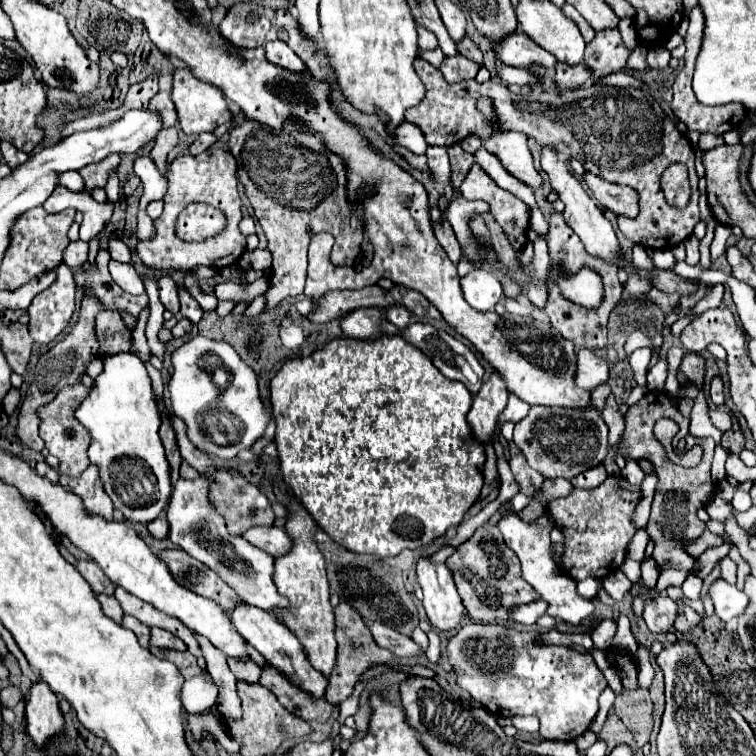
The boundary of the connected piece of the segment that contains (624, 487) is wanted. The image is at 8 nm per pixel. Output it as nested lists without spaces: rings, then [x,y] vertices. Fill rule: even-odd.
[[[609,476],[595,490],[573,490],[571,496],[553,500],[547,510],[555,518],[555,526],[565,532],[565,554],[561,568],[575,580],[585,580],[589,574],[605,578],[619,570],[625,560],[627,544],[637,532],[633,524],[633,512],[641,500],[641,488],[629,484],[623,476]]]

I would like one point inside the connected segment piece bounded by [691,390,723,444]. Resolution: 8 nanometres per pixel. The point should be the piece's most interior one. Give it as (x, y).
(701, 425)

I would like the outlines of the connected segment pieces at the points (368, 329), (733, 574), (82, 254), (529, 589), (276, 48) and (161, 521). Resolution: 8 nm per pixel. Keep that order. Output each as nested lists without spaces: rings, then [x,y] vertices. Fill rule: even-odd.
[[[359,308],[353,310],[351,314],[345,314],[341,318],[341,330],[345,336],[359,338],[359,340],[369,340],[379,336],[379,324],[385,314],[375,308]]]
[[[729,556],[721,558],[721,578],[729,584],[735,584],[737,581],[737,564]]]
[[[83,240],[69,242],[67,250],[63,252],[63,262],[69,268],[79,268],[85,264],[85,260],[87,260],[87,242],[83,242]]]
[[[489,522],[477,528],[469,540],[457,546],[445,564],[453,572],[457,592],[463,598],[463,604],[469,616],[483,624],[509,622],[511,608],[539,600],[539,594],[535,592],[535,588],[527,584],[521,576],[519,558],[515,558],[515,554],[511,554],[511,548],[503,542],[499,528]]]
[[[281,40],[267,42],[265,50],[267,50],[269,62],[273,62],[275,66],[281,66],[281,68],[287,68],[287,70],[295,70],[297,74],[307,74],[309,72],[305,62],[285,42],[281,42]]]
[[[161,514],[159,518],[155,518],[153,522],[147,524],[149,532],[155,536],[155,538],[167,538],[167,532],[169,532],[169,524],[167,524],[167,518],[165,514]]]

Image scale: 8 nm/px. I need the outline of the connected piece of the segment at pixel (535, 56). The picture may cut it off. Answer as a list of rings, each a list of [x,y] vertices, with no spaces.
[[[515,30],[511,38],[503,38],[503,42],[499,42],[499,46],[491,46],[491,50],[499,62],[515,68],[529,68],[535,62],[543,64],[545,68],[553,68],[553,54],[527,38],[523,30]]]

